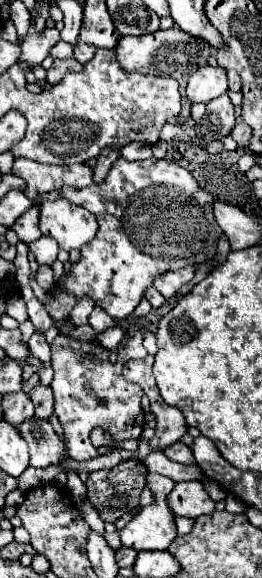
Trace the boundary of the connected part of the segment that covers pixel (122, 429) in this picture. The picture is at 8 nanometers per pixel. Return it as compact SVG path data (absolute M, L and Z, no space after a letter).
M130 322L124 328L126 336L118 344L116 354L118 362L110 364L108 356L110 350L100 346L92 340L76 340L70 336L58 334L52 346L52 368L54 368L54 380L52 380L52 392L54 392L54 414L58 416L64 436L68 454L76 462L84 462L90 458L96 458L96 450L90 444L90 430L94 426L104 428L110 432L118 442L126 438L140 438L144 428L144 412L142 412L142 388L138 384L132 384L122 378L122 366L132 358L144 358L148 352L142 346L146 326L140 322Z

